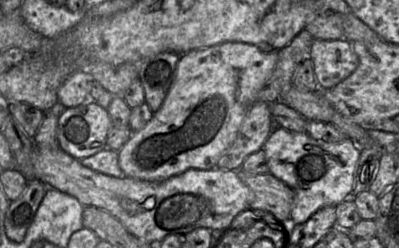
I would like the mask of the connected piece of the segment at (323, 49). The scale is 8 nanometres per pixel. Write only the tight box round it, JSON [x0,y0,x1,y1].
[309,39,359,90]

